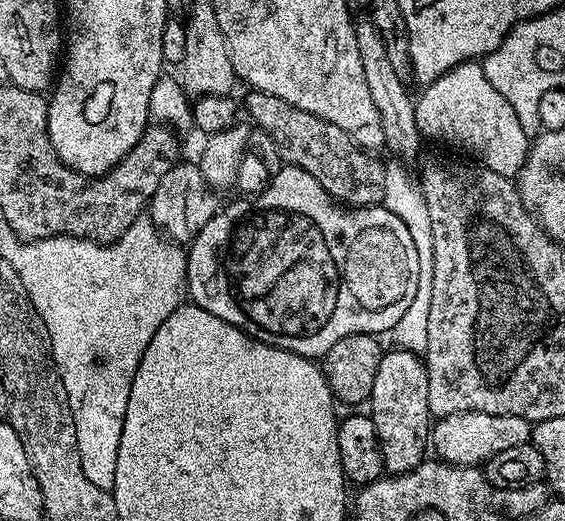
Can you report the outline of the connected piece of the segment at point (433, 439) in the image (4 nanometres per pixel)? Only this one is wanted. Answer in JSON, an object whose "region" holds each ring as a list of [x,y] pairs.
{"region":[[[482,411],[460,412],[440,417],[430,431],[430,443],[436,457],[449,464],[474,467],[483,464],[501,449],[528,443],[532,437],[532,423],[517,415],[483,414]]]}

